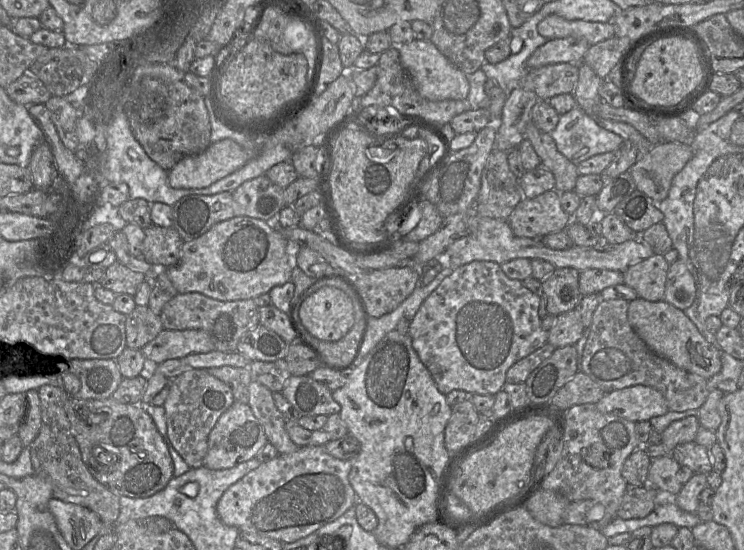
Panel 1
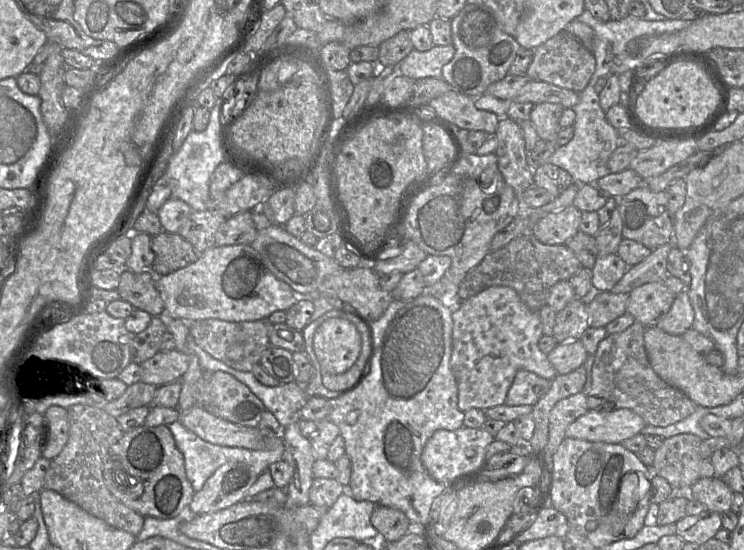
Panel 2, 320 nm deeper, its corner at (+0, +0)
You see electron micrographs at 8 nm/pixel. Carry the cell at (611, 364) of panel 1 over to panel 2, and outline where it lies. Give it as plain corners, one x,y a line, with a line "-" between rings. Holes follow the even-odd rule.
635,321
625,331
607,335
598,345
592,366
592,385
587,394
589,410
612,411
629,409
638,414
646,425
667,427
679,422
696,409
697,404
684,393
663,381
652,369
644,346
644,331
646,327

